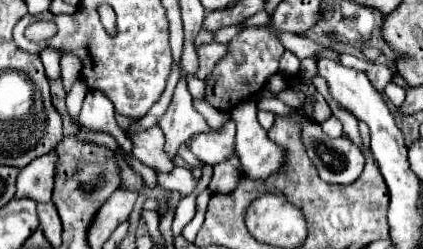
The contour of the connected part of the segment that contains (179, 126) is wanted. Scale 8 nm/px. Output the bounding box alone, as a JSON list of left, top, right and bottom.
[158,75,221,159]

